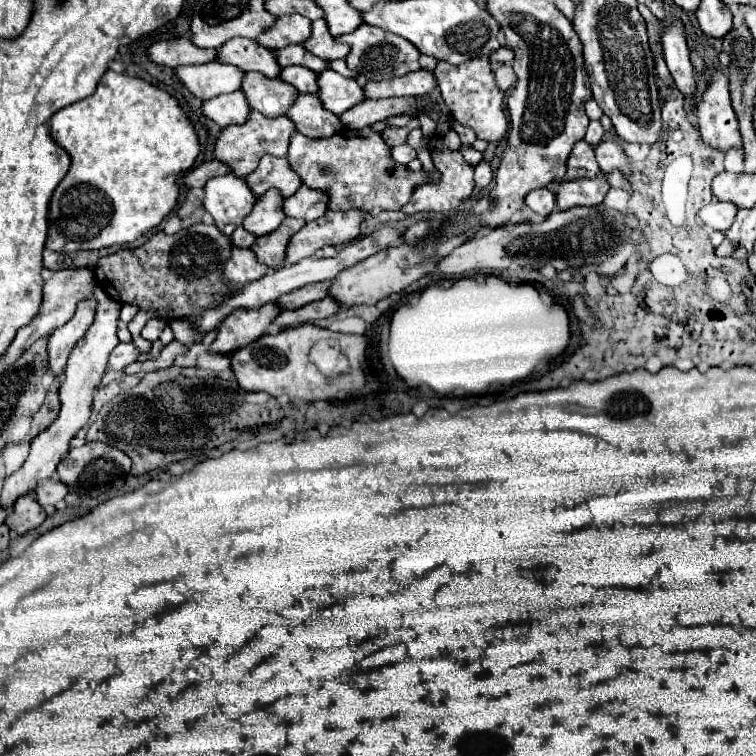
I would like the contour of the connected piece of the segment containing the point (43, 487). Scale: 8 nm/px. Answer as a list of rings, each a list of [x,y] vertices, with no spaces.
[[[41,480],[35,488],[35,498],[41,506],[55,506],[59,502],[65,500],[67,496],[67,486],[63,482],[55,482],[55,480]]]

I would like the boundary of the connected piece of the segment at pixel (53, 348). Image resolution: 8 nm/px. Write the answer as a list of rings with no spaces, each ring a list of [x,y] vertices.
[[[95,298],[79,302],[75,316],[49,336],[49,370],[55,372],[55,376],[59,376],[65,370],[69,352],[87,334],[89,326],[93,324],[95,306],[97,306]]]

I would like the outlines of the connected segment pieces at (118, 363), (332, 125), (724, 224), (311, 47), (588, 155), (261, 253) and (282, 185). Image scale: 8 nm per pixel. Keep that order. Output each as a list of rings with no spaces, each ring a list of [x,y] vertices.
[[[119,344],[109,356],[109,368],[111,370],[123,370],[131,362],[135,362],[137,356],[139,356],[139,350],[133,344]]]
[[[299,94],[287,116],[293,118],[297,130],[309,138],[327,138],[341,130],[339,116],[325,110],[317,94]]]
[[[711,202],[707,204],[705,208],[701,208],[699,212],[699,218],[711,226],[713,230],[721,230],[725,232],[731,224],[733,224],[733,218],[737,214],[737,206],[733,206],[731,202]]]
[[[315,20],[313,22],[313,34],[309,40],[303,42],[303,46],[311,52],[317,54],[319,58],[325,60],[337,60],[337,58],[345,58],[349,54],[349,46],[337,42],[331,34],[329,28],[325,26],[325,20]]]
[[[577,142],[569,160],[567,160],[567,166],[569,168],[585,168],[587,170],[587,176],[597,176],[601,174],[601,168],[597,166],[597,160],[595,160],[595,154],[593,154],[593,148],[587,144],[587,142]]]
[[[285,218],[285,222],[271,234],[259,236],[257,242],[251,246],[251,250],[255,252],[257,260],[273,270],[285,266],[285,254],[287,254],[287,244],[291,240],[291,236],[305,224],[305,220],[297,220],[297,218]]]
[[[269,154],[261,158],[257,170],[251,172],[245,180],[249,188],[259,196],[263,196],[269,188],[277,188],[285,198],[289,198],[303,186],[301,178],[293,172],[287,158],[277,158]]]

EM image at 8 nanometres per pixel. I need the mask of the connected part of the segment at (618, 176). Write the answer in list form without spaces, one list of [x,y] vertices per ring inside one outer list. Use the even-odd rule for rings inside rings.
[[[618,170],[605,174],[605,177],[611,184],[611,187],[623,189],[631,194],[631,186],[629,181]]]

